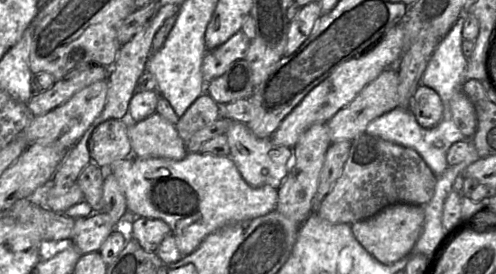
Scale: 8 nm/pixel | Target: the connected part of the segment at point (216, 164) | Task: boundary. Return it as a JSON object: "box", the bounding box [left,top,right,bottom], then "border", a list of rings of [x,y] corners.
{"box":[104,151,278,256],"border":[[[200,151],[189,152],[182,160],[131,156],[104,169],[117,179],[125,195],[128,211],[133,216],[158,218],[170,226],[182,256],[194,252],[209,234],[223,226],[264,216],[275,210],[278,202],[278,189],[270,185],[250,186],[230,156],[216,156]]]}

